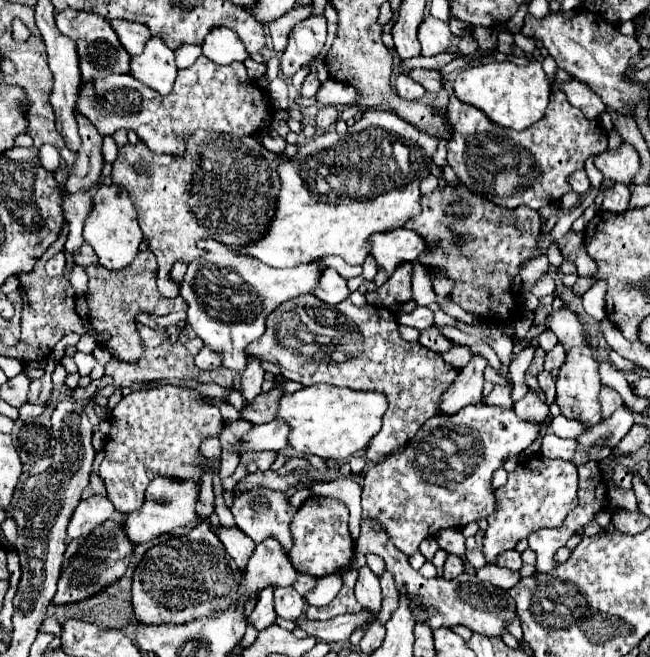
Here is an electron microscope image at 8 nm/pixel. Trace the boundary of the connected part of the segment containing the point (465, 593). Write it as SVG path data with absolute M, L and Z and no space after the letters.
M361 519L361 535L357 539L357 553L375 553L383 557L385 567L395 573L395 583L399 593L407 593L411 597L411 609L415 613L417 623L427 623L431 629L439 627L453 627L453 625L465 625L475 633L483 633L487 637L499 637L505 631L505 621L515 619L515 603L511 601L509 593L505 589L493 587L491 583L479 581L475 575L461 573L459 577L447 581L443 577L425 579L419 571L415 571L407 557L395 549L391 539L387 537L387 531L383 525L375 519Z

